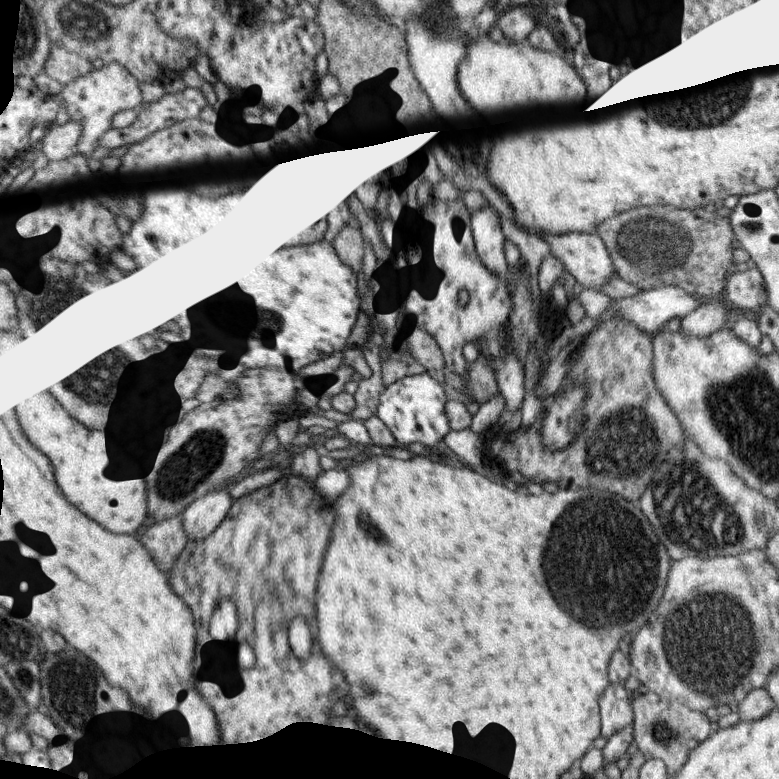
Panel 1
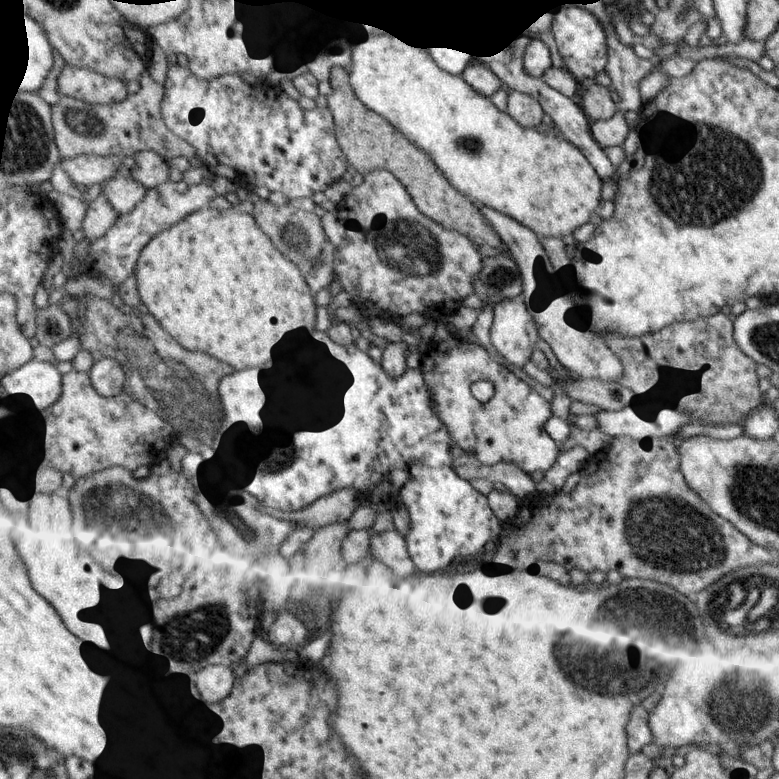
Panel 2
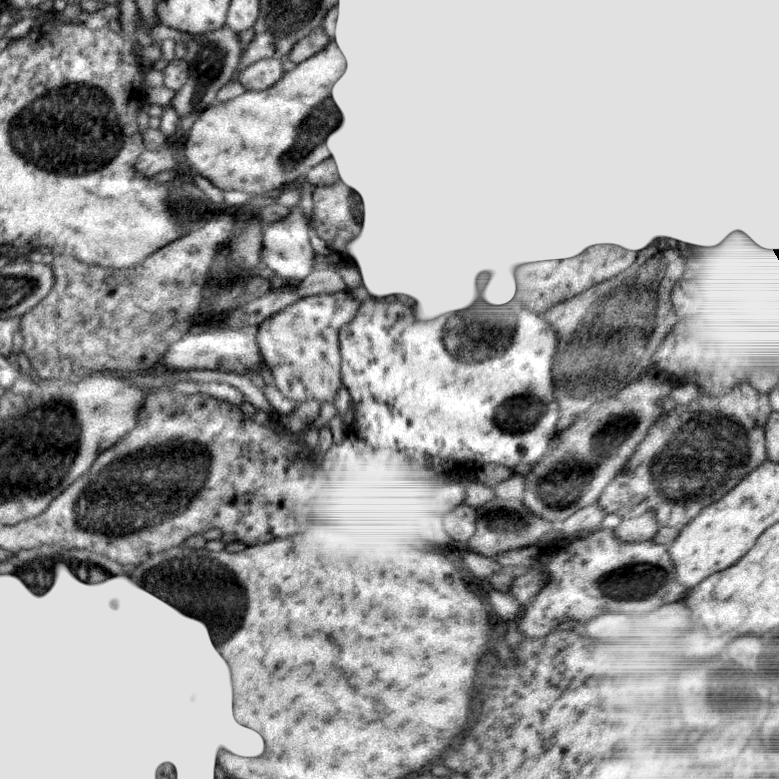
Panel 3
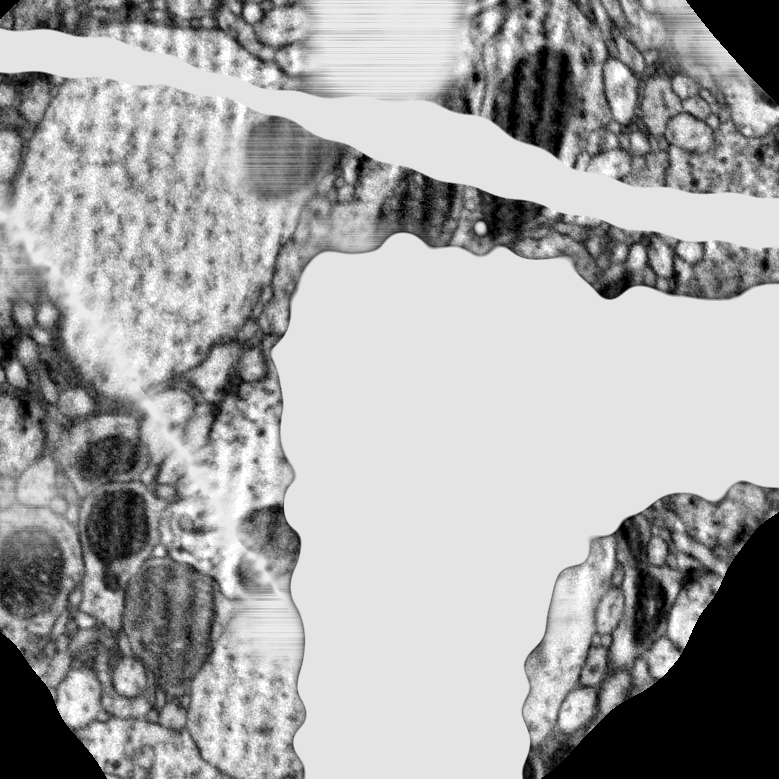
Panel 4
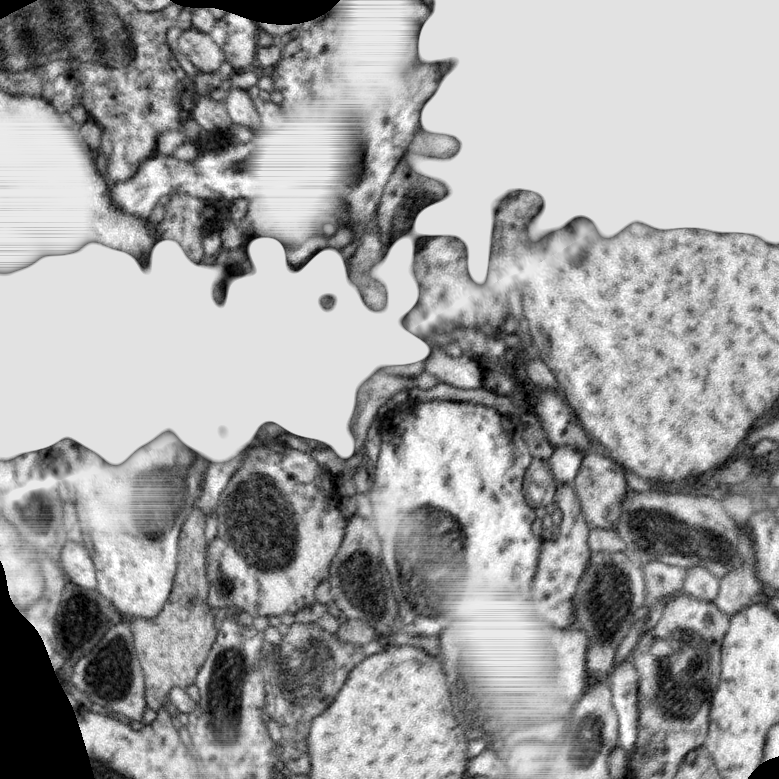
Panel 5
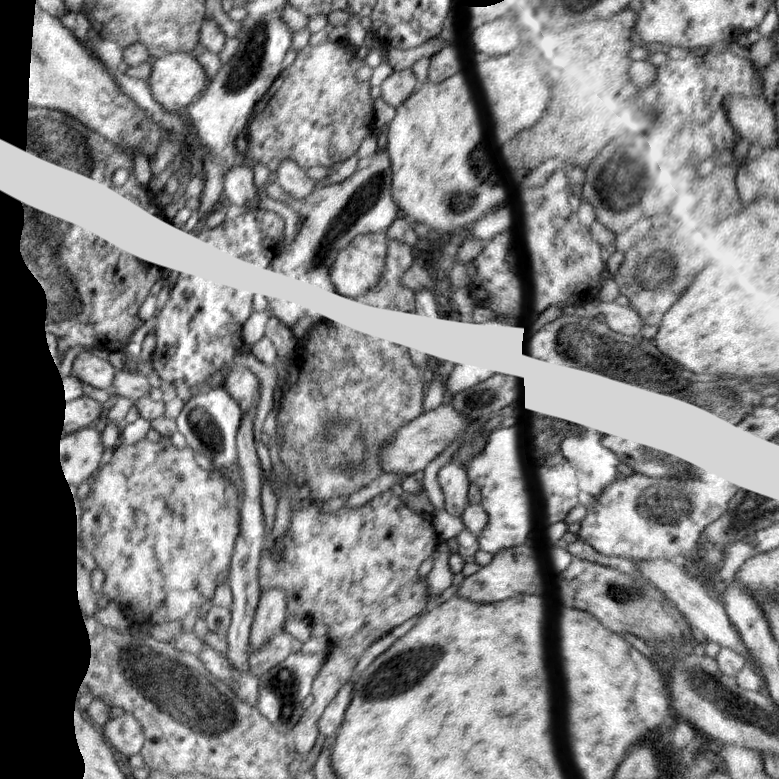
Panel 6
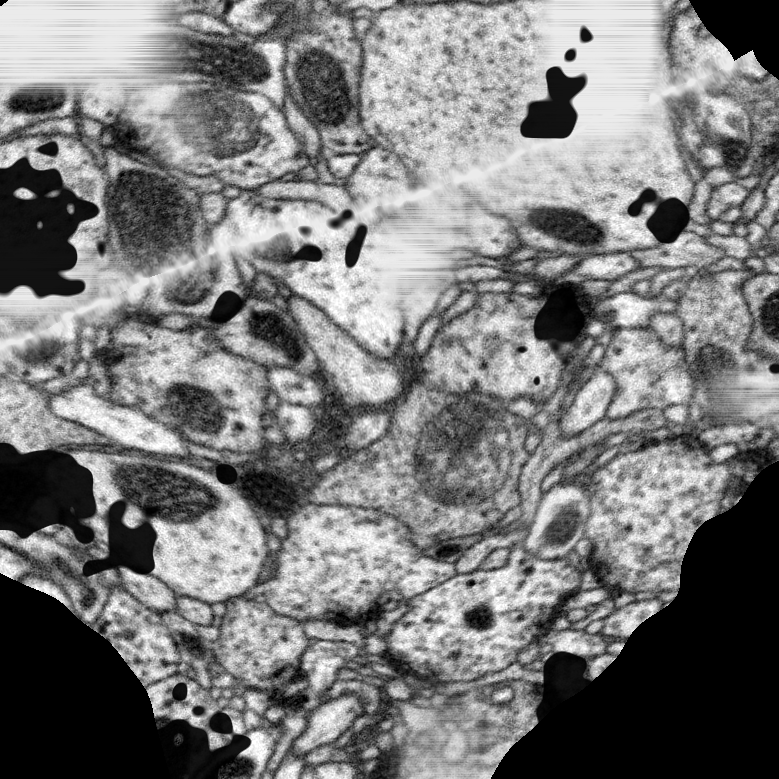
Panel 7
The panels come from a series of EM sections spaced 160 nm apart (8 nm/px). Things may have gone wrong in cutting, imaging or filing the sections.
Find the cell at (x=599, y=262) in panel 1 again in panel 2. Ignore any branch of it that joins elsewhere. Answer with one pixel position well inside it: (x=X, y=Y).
(x=577, y=350)

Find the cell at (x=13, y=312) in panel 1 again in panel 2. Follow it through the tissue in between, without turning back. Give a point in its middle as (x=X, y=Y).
(x=48, y=518)

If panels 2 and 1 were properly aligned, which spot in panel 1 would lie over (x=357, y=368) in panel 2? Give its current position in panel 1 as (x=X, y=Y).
(x=354, y=269)

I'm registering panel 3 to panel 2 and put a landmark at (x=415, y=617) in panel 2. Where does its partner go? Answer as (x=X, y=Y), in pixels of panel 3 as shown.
(x=369, y=582)

